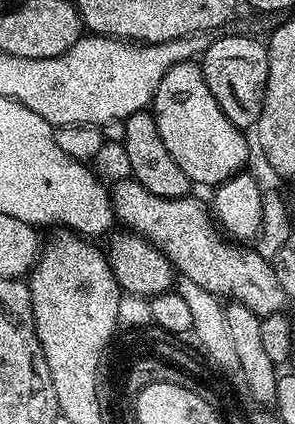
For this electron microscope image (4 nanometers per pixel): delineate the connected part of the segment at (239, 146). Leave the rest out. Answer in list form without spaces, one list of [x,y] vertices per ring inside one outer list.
[[[194,60],[173,66],[161,79],[154,95],[153,116],[165,151],[173,155],[177,167],[181,167],[196,186],[218,187],[235,174],[244,172],[246,165],[243,164],[247,161],[244,130],[227,118],[213,97],[213,91],[209,91],[202,68]]]

